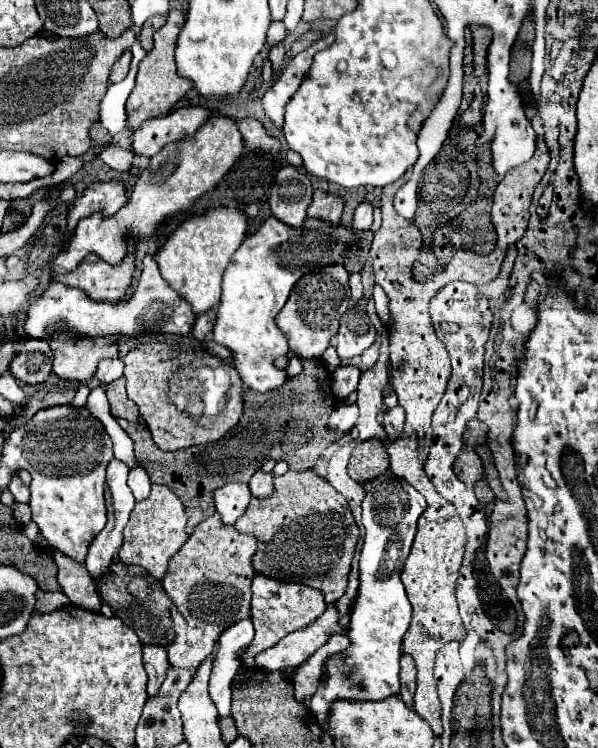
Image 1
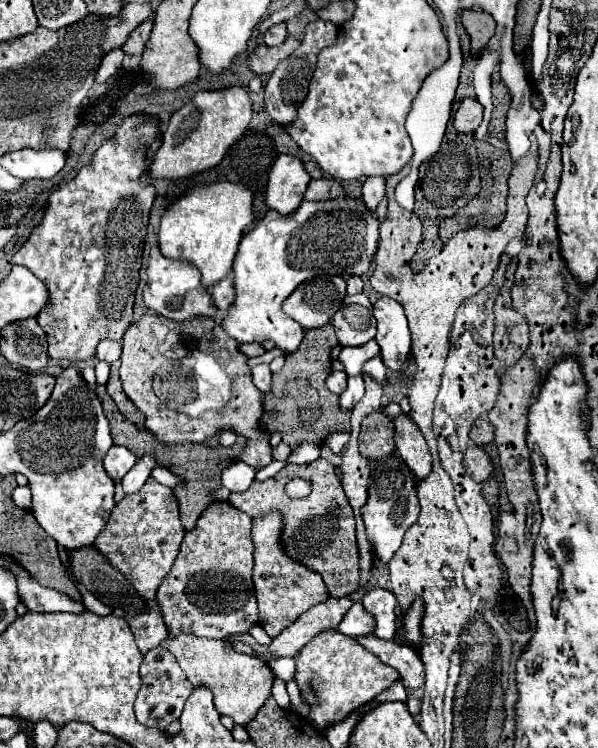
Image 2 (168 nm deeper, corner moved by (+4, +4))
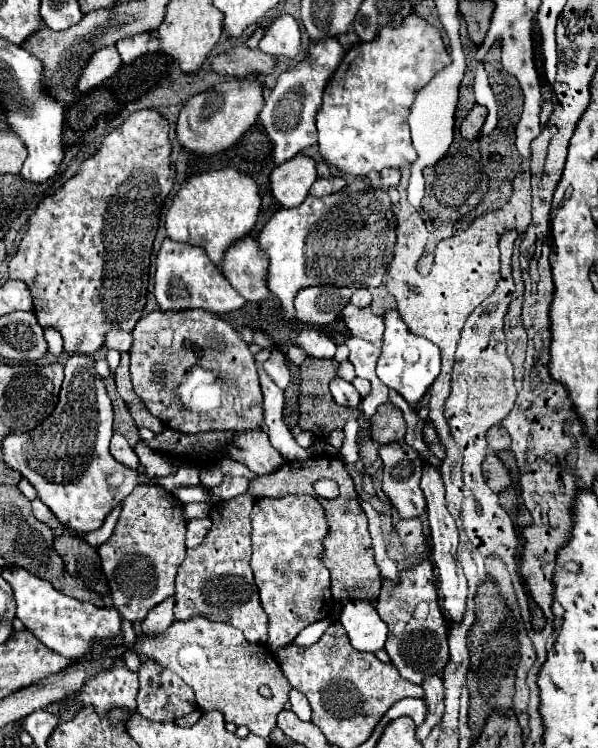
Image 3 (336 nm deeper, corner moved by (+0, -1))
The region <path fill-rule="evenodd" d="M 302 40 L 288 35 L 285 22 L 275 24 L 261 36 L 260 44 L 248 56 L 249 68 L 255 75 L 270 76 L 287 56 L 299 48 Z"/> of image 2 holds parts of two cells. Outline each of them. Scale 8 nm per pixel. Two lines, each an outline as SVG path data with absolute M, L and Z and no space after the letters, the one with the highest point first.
M285 22L275 24L261 36L260 42L270 47L283 45L284 40L288 38L288 30Z
M288 35L283 45L270 47L260 42L248 56L249 68L255 75L270 76L287 56L291 55L296 48L299 48L302 40L296 40Z

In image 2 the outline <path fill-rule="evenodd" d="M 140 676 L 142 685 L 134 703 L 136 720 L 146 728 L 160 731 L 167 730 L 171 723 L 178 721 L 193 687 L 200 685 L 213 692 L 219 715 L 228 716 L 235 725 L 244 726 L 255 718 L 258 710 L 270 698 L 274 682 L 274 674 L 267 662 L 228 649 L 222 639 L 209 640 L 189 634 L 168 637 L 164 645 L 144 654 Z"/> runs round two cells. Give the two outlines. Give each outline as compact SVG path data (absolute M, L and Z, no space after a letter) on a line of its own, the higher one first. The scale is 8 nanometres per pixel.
M181 634L177 638L168 637L164 640L164 647L175 655L193 687L204 685L213 692L215 709L219 715L228 716L235 725L244 726L255 718L272 694L274 674L268 663L228 649L222 639L209 640Z
M164 645L151 649L147 654L144 654L140 666L140 676L142 685L134 703L136 720L146 728L167 730L171 723L180 718L185 701L193 690L193 684L187 679L181 666L177 663L175 655L167 650Z

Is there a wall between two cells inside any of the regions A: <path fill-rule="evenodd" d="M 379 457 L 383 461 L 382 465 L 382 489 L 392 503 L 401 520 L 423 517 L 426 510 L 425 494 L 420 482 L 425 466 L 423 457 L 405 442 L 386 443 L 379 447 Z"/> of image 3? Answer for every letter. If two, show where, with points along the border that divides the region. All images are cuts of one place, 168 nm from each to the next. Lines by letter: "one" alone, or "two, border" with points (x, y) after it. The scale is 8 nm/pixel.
A: one

